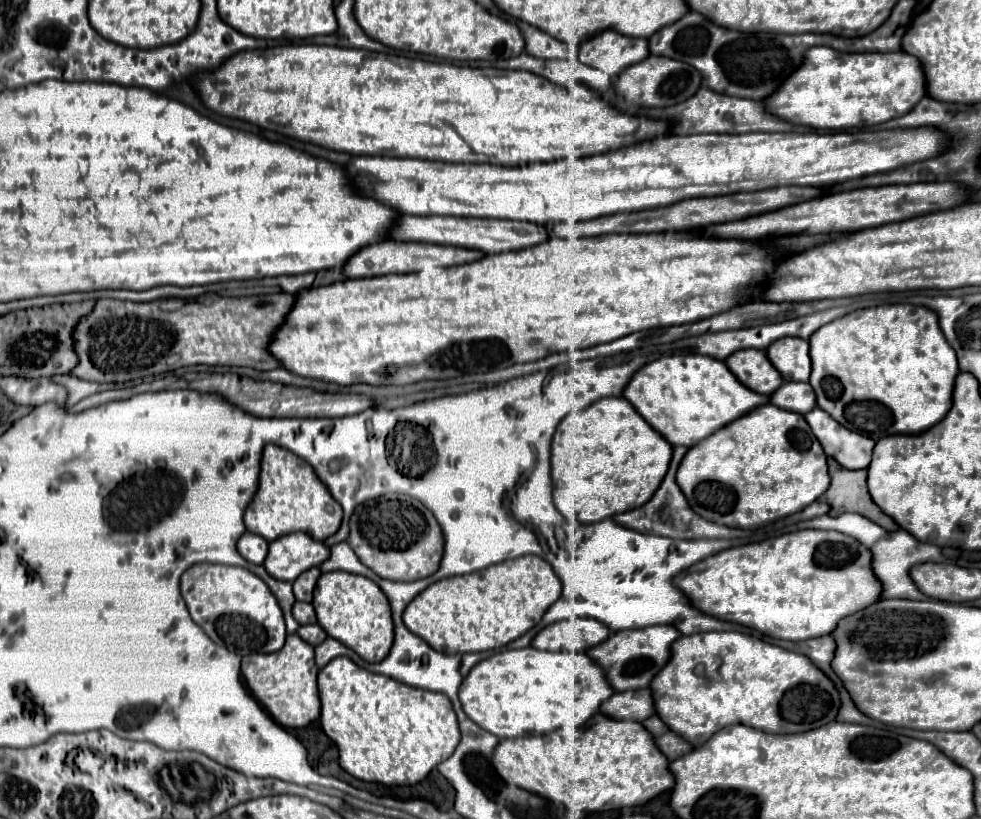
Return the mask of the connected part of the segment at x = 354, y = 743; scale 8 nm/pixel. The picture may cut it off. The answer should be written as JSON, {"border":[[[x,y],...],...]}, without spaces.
{"border":[[[336,657],[318,671],[318,693],[322,701],[320,725],[340,751],[340,767],[362,781],[380,781],[384,785],[416,785],[438,763],[454,753],[460,739],[458,721],[450,699],[442,693],[416,689],[388,677],[370,673],[348,657]]]}

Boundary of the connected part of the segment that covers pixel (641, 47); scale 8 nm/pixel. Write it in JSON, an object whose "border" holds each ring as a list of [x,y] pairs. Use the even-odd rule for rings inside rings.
{"border":[[[602,31],[580,45],[580,61],[608,75],[618,75],[626,67],[650,55],[646,39],[630,39],[616,31]]]}

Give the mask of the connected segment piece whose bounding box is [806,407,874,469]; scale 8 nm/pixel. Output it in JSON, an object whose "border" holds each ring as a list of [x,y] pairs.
{"border":[[[814,407],[814,411],[806,413],[806,421],[820,441],[824,453],[834,457],[842,467],[866,469],[870,465],[874,449],[874,441],[870,437],[848,431],[820,407]]]}

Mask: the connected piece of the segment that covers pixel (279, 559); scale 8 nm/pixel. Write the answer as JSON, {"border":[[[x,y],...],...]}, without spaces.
{"border":[[[290,533],[268,545],[264,569],[280,581],[294,581],[302,571],[318,567],[330,557],[324,543],[310,539],[306,533]]]}

